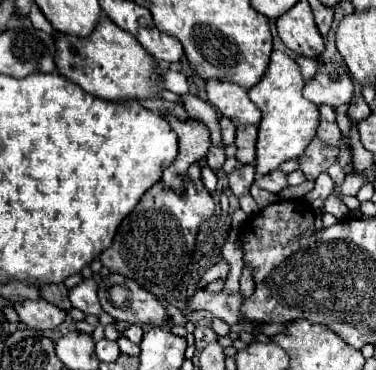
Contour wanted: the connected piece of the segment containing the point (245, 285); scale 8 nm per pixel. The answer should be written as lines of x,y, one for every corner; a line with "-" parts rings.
242,270
242,278
240,278
240,294
244,296
244,300
246,298
250,298
250,294
252,294
252,290
254,290
254,280
252,280
252,274
250,274
250,270

